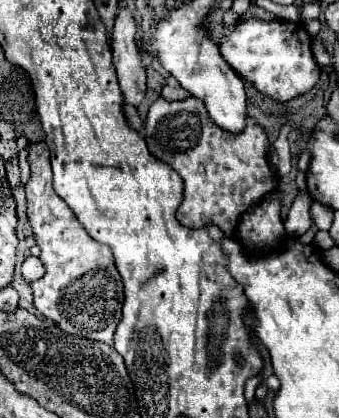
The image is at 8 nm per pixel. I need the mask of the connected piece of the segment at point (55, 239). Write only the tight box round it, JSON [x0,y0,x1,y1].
[25,142,123,344]

